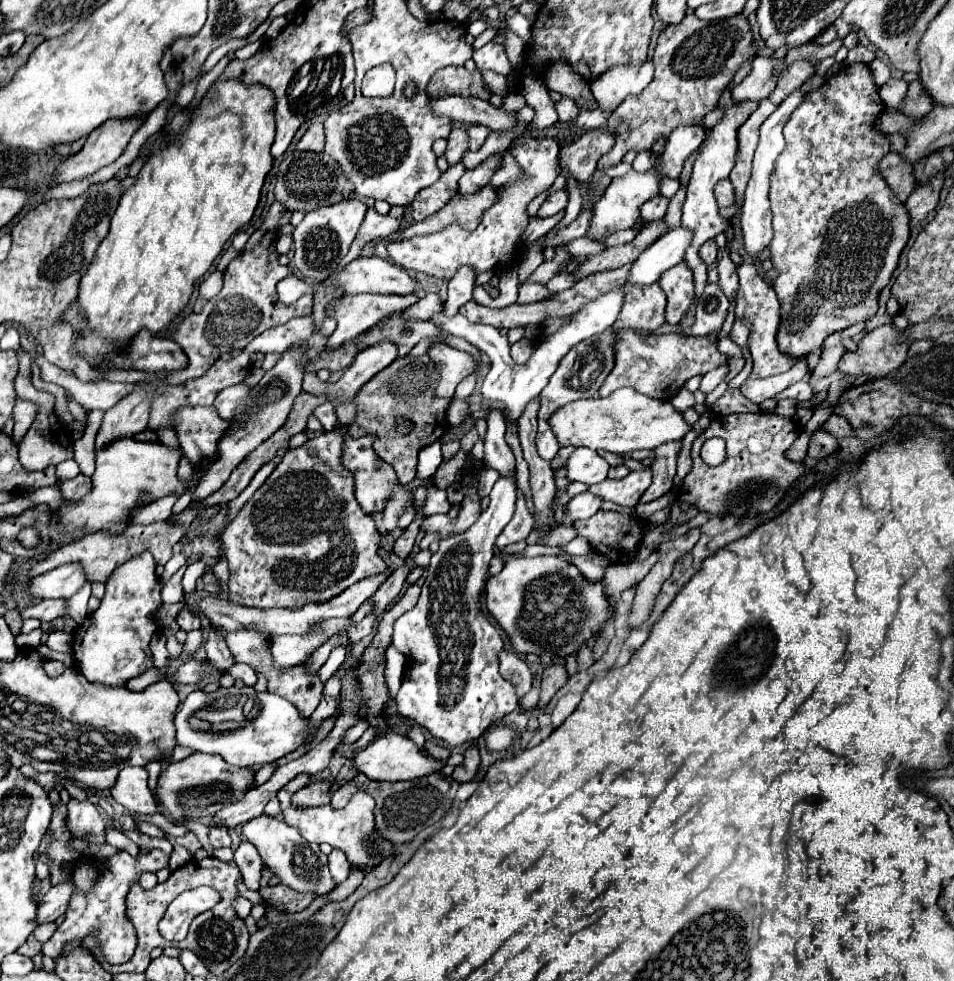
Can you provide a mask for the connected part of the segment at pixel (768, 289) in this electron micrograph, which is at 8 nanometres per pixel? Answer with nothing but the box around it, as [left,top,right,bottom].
[734,249,798,379]

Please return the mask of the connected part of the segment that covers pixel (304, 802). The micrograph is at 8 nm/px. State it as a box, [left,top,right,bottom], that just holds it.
[292,781,330,809]

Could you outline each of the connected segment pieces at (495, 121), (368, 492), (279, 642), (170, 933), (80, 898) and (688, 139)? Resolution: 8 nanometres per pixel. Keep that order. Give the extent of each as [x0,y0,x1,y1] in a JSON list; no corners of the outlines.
[[428,97,516,131],[342,435,400,515],[272,619,348,669],[158,886,220,941],[42,849,168,965],[658,127,704,179]]

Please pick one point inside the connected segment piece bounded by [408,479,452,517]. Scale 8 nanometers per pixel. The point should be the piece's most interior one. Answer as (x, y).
(436, 502)

